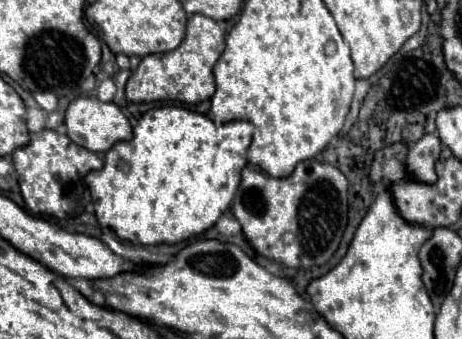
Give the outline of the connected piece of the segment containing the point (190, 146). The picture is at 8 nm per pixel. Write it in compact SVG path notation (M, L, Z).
M156 107L156 109L150 109L146 111L140 119L138 119L138 125L134 127L134 137L130 141L120 141L116 143L106 155L104 155L104 167L102 171L92 171L88 173L84 179L90 187L90 195L92 195L92 203L96 207L96 217L98 217L98 223L102 227L110 227L120 239L124 241L130 241L134 245L158 245L158 243L176 243L176 241L182 241L182 239L188 239L192 235L200 235L204 233L206 229L210 229L218 217L230 207L232 199L234 199L234 193L238 189L238 183L240 183L240 171L244 169L246 165L246 151L252 143L252 133L254 133L254 125L250 121L230 121L226 125L214 125L208 117L200 115L200 113L194 113L194 111L188 111L188 109L182 109L182 107Z

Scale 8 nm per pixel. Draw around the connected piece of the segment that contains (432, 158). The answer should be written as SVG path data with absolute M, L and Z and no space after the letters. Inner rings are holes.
M428 133L424 137L420 137L410 149L408 149L408 157L406 157L406 167L408 171L424 181L424 183L434 183L436 181L436 173L434 173L434 163L440 157L440 139L434 133Z

